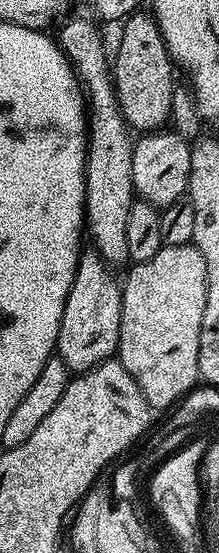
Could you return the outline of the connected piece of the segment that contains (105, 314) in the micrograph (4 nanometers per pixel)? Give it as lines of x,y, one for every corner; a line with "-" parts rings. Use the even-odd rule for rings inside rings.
96,251
82,252
77,264
77,274
71,283
71,291
63,307
63,319
59,323
56,356
63,359
70,374
87,370
110,360
117,352
119,327
121,326
121,291
114,270

